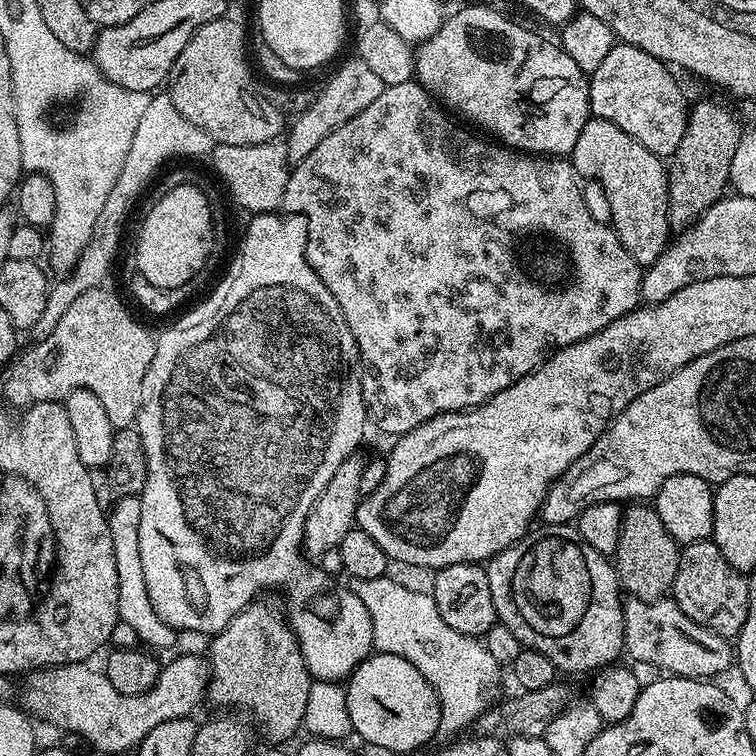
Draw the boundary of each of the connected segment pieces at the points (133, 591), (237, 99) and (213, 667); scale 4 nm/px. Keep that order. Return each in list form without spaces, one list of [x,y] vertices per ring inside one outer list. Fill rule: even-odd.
[[[121,496],[107,513],[110,542],[114,542],[114,563],[118,569],[118,614],[120,620],[134,629],[137,641],[152,648],[172,648],[176,644],[177,629],[158,616],[146,590],[146,574],[142,574],[142,550],[138,550],[138,528],[142,523],[142,502],[139,496]]]
[[[233,18],[206,22],[186,42],[182,54],[174,62],[166,81],[166,95],[174,102],[174,107],[182,118],[194,122],[216,144],[226,146],[254,146],[256,143],[268,143],[277,139],[285,131],[285,113],[277,110],[264,95],[256,89],[252,81],[252,72],[248,69],[248,60],[244,57],[244,28]]]
[[[257,598],[247,604],[242,611],[220,632],[211,637],[206,651],[206,659],[210,669],[208,678],[207,703],[217,704],[220,710],[239,710],[249,712],[256,719],[260,732],[265,736],[267,743],[280,746],[297,731],[301,731],[306,701],[310,694],[310,686],[314,683],[308,672],[306,662],[302,658],[302,650],[298,646],[298,638],[292,633],[292,625],[288,623],[285,613],[280,612],[265,598]]]

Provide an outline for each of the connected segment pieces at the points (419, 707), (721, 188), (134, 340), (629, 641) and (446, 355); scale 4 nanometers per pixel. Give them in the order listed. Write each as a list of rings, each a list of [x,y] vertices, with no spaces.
[[[376,652],[366,657],[348,677],[344,693],[353,733],[376,748],[385,748],[388,752],[412,752],[415,748],[430,743],[432,739],[437,739],[440,730],[440,700],[430,682],[426,682],[426,678],[422,678],[419,670],[410,666],[406,658],[385,652]]]
[[[700,100],[696,105],[691,105],[682,142],[678,142],[678,150],[670,157],[666,168],[669,229],[691,228],[711,204],[725,195],[729,187],[730,164],[734,150],[738,150],[741,133],[742,126],[726,105],[716,100]]]
[[[108,286],[91,288],[86,290],[86,294],[78,294],[70,310],[66,310],[62,318],[58,318],[58,326],[54,326],[50,338],[35,341],[31,346],[33,348],[28,348],[25,352],[23,349],[7,365],[4,396],[9,400],[7,401],[9,405],[27,406],[40,400],[62,402],[74,390],[85,388],[90,390],[90,394],[94,394],[94,398],[102,401],[102,407],[106,409],[113,429],[131,428],[135,425],[142,402],[142,378],[146,378],[146,370],[150,370],[150,362],[154,362],[156,336],[148,333],[128,313],[127,306],[108,289]]]
[[[624,600],[624,652],[640,664],[653,664],[664,674],[685,676],[691,680],[720,678],[734,664],[734,648],[717,632],[698,626],[676,605],[675,600],[656,601]]]
[[[415,79],[384,87],[382,94],[378,94],[378,98],[374,102],[370,102],[370,106],[366,106],[366,110],[362,110],[362,114],[354,114],[354,118],[350,118],[350,122],[338,126],[338,130],[334,130],[334,134],[326,134],[326,138],[322,138],[322,142],[318,142],[318,147],[312,153],[306,154],[306,158],[302,158],[302,162],[295,165],[289,171],[288,181],[286,182],[285,198],[282,205],[283,211],[294,216],[301,216],[308,223],[308,237],[306,238],[306,250],[304,251],[306,258],[310,262],[314,274],[318,274],[318,278],[322,278],[326,290],[330,290],[330,294],[334,294],[334,302],[338,302],[338,306],[346,318],[346,326],[350,326],[350,334],[354,334],[354,342],[360,351],[360,359],[363,367],[367,371],[368,368],[372,371],[372,377],[369,380],[367,377],[364,384],[364,402],[366,405],[367,419],[371,423],[373,420],[382,431],[389,432],[392,438],[403,436],[404,433],[414,430],[418,426],[422,426],[427,420],[443,412],[466,412],[469,408],[477,408],[479,404],[484,404],[490,398],[494,398],[494,394],[506,390],[508,386],[514,386],[514,382],[518,382],[523,376],[533,372],[556,349],[570,346],[582,338],[590,338],[590,334],[594,334],[606,326],[610,326],[610,322],[622,318],[626,313],[641,307],[642,304],[640,299],[640,287],[642,286],[642,278],[644,277],[642,265],[634,262],[634,258],[630,258],[630,254],[624,249],[619,238],[617,238],[616,231],[605,223],[605,221],[603,224],[588,209],[588,204],[584,201],[584,196],[580,193],[579,186],[576,185],[578,173],[573,168],[571,159],[549,158],[535,154],[517,154],[513,149],[477,134],[471,127],[465,126],[463,123],[460,123],[461,125],[455,124],[451,118],[453,119],[437,103],[432,93],[426,91]]]

